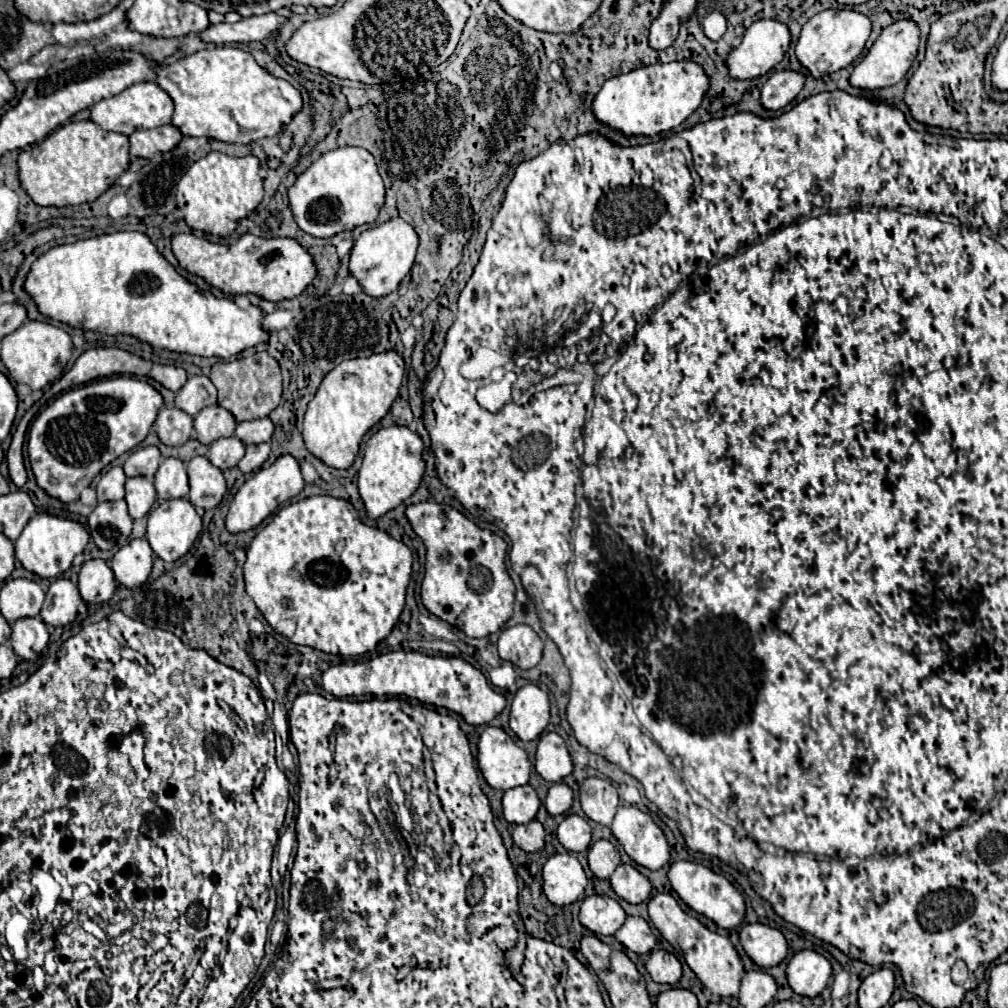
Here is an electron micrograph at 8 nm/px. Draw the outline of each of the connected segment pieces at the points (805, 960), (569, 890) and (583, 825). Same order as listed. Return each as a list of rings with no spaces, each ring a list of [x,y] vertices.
[[[801,950],[789,960],[785,968],[785,978],[795,994],[815,998],[827,986],[831,972],[833,970],[827,958],[811,950]]]
[[[553,854],[543,866],[543,892],[555,906],[575,902],[587,886],[587,876],[579,860],[569,854]]]
[[[567,816],[557,828],[559,842],[571,852],[585,852],[591,844],[591,826],[581,816]]]

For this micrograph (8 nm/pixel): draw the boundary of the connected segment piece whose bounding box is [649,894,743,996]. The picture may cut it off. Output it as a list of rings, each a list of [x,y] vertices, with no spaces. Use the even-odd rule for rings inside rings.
[[[657,894],[649,900],[649,920],[671,946],[683,950],[687,966],[695,972],[705,988],[709,988],[717,996],[739,994],[743,964],[729,938],[719,936],[717,932],[709,932],[697,918],[685,914],[671,894]]]

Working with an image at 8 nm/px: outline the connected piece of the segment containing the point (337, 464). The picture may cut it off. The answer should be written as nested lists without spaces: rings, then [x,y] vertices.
[[[397,352],[355,358],[335,366],[321,382],[315,398],[309,402],[303,420],[303,442],[307,450],[331,468],[351,468],[359,454],[363,436],[391,408],[399,394],[403,378],[403,358]]]

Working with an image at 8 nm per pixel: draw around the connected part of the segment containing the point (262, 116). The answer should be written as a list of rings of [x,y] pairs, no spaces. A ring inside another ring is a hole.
[[[207,48],[189,54],[175,64],[159,68],[155,82],[171,96],[175,104],[171,124],[179,128],[183,136],[205,136],[227,144],[249,144],[265,136],[275,136],[293,114],[301,110],[301,94],[289,82],[267,74],[251,54],[239,48]]]

